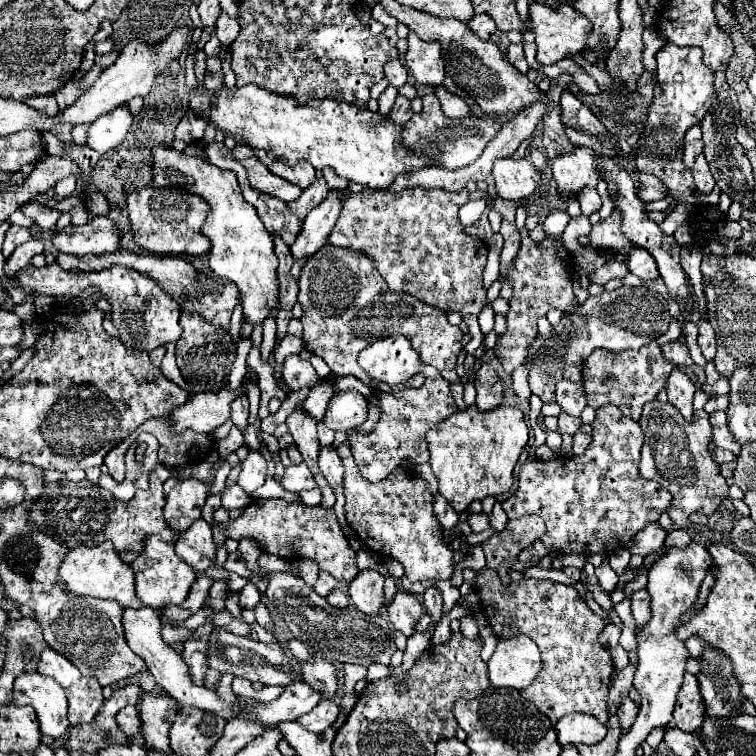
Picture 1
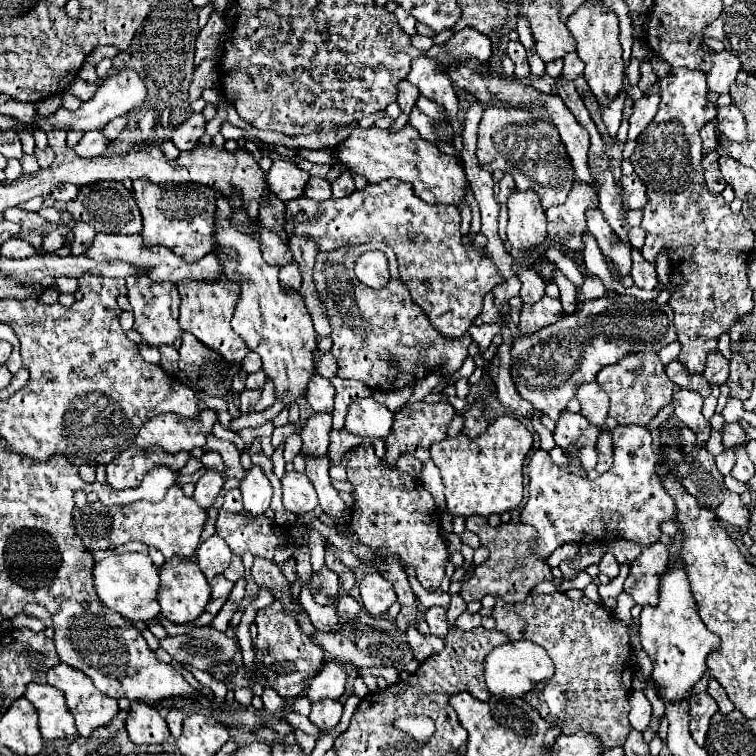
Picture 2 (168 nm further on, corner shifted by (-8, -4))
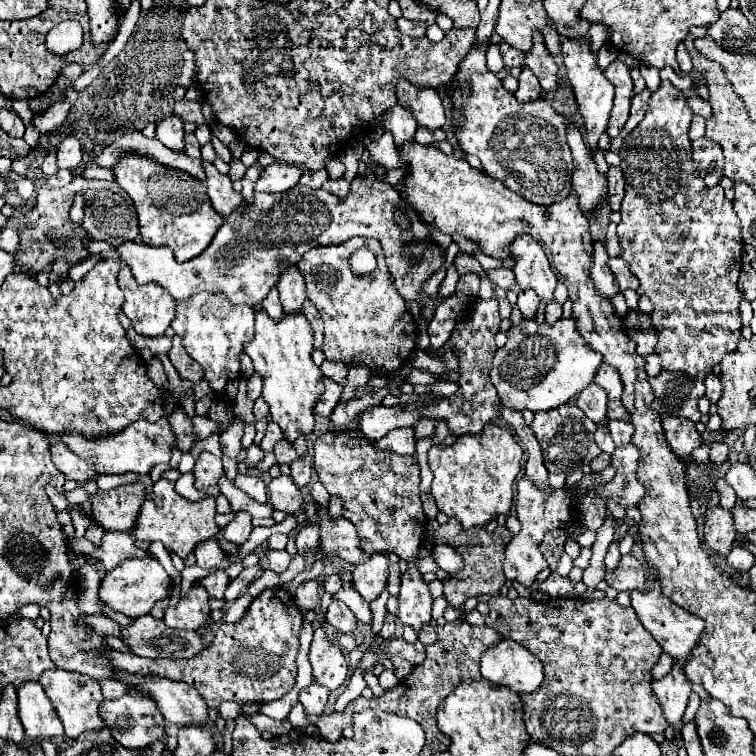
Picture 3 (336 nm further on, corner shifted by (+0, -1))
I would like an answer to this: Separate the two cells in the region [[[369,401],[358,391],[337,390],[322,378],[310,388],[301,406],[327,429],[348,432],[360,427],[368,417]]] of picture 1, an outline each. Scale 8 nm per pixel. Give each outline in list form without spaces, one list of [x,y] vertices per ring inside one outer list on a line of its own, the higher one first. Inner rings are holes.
[[[322,378],[318,384],[310,388],[309,394],[305,397],[301,406],[309,415],[312,415],[316,421],[321,422],[335,390],[336,388],[330,383],[330,380]]]
[[[336,389],[321,422],[331,431],[348,432],[366,421],[368,405],[369,401],[358,391]]]

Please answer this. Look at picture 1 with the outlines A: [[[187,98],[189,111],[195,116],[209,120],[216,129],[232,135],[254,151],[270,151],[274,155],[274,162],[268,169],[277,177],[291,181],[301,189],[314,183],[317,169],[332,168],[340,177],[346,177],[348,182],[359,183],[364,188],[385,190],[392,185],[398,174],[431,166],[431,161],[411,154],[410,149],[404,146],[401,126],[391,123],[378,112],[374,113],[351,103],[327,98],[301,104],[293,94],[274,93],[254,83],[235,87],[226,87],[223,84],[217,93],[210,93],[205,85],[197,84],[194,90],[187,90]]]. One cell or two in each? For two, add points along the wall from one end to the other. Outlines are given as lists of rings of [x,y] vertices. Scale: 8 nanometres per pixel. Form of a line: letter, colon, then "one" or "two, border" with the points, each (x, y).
A: two, border (274, 160), (279, 159), (292, 163), (305, 159), (315, 170)

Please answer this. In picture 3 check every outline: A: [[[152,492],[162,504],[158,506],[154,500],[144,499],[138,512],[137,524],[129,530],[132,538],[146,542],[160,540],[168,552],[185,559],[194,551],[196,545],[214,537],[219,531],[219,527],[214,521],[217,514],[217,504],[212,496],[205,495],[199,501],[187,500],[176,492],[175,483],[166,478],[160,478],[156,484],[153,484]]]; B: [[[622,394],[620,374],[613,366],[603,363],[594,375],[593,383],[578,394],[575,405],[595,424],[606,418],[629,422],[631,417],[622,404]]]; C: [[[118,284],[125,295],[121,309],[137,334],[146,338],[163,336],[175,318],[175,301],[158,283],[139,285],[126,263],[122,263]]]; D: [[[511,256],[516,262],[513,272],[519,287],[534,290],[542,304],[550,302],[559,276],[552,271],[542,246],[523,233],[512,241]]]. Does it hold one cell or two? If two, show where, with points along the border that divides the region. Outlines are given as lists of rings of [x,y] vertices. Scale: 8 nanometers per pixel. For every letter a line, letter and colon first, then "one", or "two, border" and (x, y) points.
A: one
B: two, border (593, 383), (599, 385), (606, 393), (607, 417)
C: one
D: one

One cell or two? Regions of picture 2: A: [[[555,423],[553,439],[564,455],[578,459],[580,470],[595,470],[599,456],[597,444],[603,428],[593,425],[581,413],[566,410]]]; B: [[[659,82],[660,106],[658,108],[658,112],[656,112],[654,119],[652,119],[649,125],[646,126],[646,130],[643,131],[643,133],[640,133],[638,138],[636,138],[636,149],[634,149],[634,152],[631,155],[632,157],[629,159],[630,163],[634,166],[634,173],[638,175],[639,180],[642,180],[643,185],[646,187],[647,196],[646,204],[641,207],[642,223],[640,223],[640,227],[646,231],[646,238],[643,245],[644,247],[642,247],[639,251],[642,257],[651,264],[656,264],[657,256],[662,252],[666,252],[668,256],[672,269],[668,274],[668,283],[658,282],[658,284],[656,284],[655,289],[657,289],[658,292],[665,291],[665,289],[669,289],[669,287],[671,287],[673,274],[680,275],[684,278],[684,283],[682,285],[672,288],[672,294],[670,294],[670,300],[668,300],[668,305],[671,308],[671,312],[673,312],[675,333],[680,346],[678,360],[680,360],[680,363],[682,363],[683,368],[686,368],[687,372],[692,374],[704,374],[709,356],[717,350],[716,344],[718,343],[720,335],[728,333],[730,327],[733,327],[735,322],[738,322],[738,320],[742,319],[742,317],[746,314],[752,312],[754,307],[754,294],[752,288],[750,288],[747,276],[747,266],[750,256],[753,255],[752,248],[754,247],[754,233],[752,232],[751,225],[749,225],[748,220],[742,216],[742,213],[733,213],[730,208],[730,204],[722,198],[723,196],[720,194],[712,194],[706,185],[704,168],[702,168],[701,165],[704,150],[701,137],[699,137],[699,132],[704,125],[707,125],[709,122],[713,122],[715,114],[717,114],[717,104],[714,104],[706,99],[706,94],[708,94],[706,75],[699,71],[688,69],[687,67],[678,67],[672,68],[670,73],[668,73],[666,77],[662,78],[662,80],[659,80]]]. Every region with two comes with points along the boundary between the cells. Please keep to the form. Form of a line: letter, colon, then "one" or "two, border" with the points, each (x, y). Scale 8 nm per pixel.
A: one
B: one

